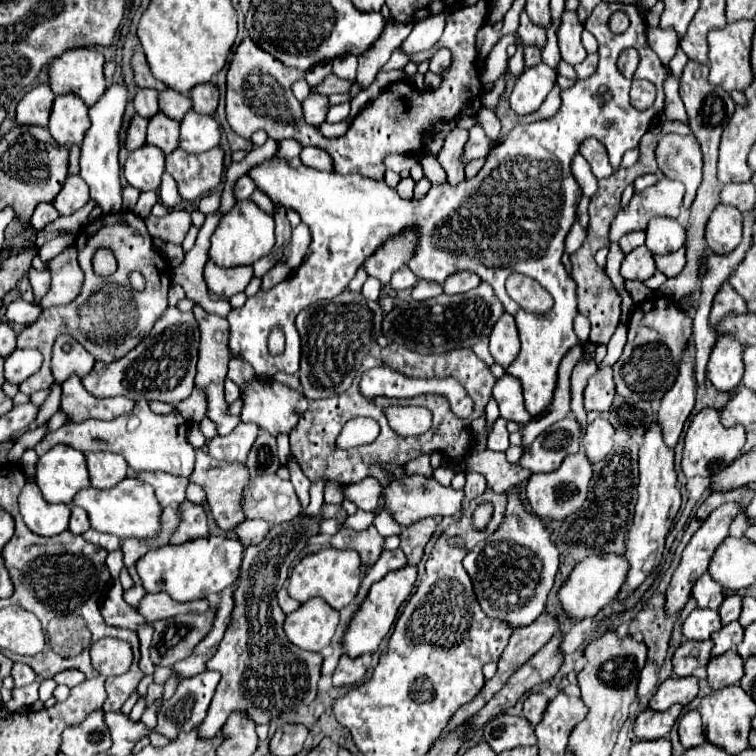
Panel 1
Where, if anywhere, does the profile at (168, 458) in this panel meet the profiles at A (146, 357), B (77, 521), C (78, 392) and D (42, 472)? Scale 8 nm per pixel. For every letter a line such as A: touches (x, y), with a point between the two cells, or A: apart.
A: touches (141, 399)
B: apart
C: touches (103, 420)
D: touches (66, 445)

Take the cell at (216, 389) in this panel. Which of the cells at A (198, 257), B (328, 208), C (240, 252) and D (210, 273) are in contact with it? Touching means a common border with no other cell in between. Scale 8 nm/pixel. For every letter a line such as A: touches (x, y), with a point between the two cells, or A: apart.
A: touches (210, 312)
B: touches (227, 336)
C: apart
D: apart

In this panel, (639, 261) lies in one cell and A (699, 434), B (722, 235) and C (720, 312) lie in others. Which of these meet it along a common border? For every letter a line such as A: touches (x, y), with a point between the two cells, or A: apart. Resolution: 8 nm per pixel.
A: apart
B: apart
C: apart

